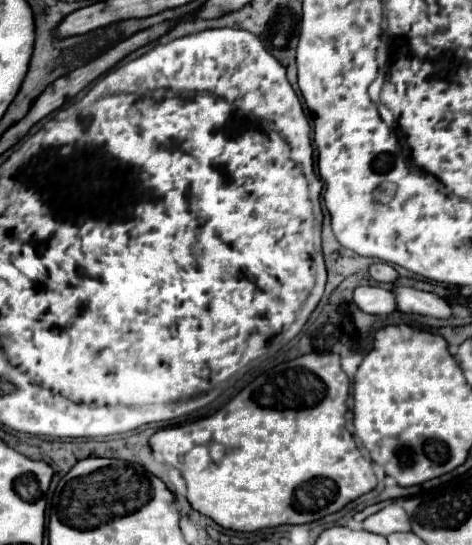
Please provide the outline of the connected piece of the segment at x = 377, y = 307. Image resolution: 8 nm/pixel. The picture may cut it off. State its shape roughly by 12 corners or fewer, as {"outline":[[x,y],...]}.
{"outline":[[357,287],[355,303],[371,315],[397,311],[393,291]]}

